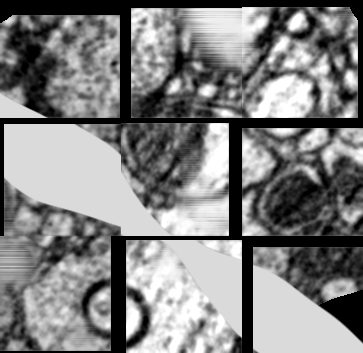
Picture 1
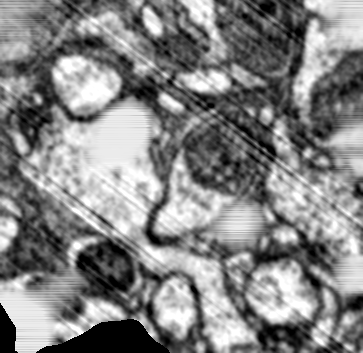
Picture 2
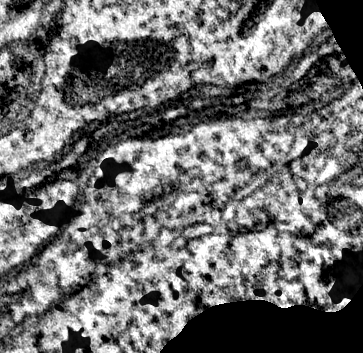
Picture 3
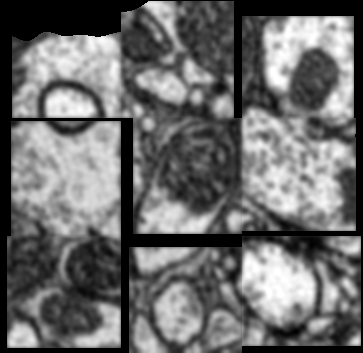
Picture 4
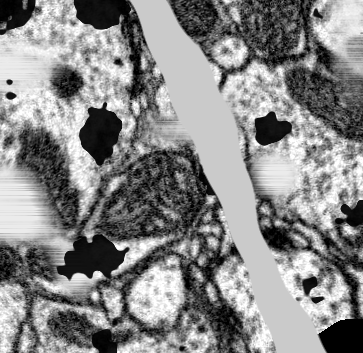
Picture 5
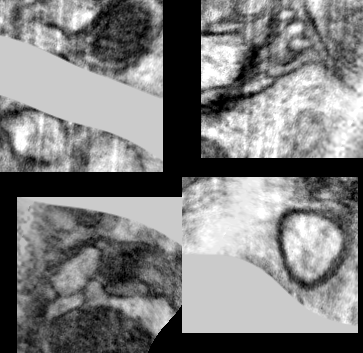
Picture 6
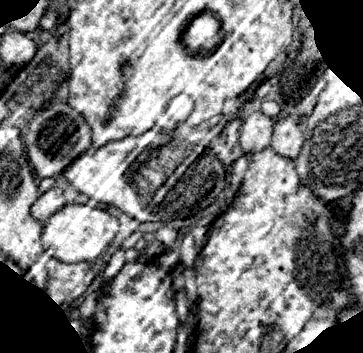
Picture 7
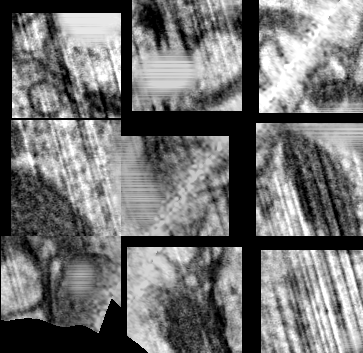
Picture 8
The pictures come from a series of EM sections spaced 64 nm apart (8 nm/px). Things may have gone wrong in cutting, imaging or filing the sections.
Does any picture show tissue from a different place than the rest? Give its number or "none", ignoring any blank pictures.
3

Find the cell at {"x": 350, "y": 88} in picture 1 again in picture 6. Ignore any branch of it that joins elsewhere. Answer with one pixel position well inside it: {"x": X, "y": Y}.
{"x": 32, "y": 10}

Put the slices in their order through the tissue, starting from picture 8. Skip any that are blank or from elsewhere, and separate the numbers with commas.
8, 5, 7, 1, 4, 6, 2

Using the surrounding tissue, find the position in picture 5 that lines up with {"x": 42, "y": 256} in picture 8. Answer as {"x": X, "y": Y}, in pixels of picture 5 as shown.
{"x": 315, "y": 48}

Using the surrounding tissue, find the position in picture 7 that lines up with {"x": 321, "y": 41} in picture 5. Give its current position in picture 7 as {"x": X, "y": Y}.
{"x": 361, "y": 207}

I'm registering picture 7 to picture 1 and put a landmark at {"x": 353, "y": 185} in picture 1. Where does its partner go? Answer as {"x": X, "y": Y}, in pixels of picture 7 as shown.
{"x": 4, "y": 159}

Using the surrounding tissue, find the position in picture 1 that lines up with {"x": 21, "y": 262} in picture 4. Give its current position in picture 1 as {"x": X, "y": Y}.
{"x": 338, "y": 257}

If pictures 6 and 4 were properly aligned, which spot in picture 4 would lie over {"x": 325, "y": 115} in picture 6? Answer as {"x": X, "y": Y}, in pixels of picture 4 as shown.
{"x": 271, "y": 145}

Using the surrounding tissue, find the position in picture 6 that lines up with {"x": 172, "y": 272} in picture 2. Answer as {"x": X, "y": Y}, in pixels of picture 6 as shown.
{"x": 66, "y": 145}

